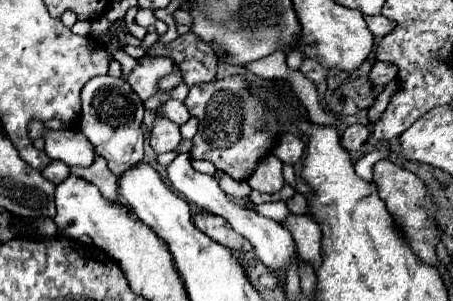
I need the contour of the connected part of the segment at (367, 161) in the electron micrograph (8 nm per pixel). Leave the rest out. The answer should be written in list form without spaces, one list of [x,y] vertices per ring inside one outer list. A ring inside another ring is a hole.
[[[379,146],[377,150],[373,150],[373,152],[365,154],[365,156],[361,156],[361,160],[357,160],[357,164],[355,164],[355,172],[357,172],[363,180],[373,182],[373,164],[379,162],[381,158],[388,158],[388,156],[389,151],[383,146]]]

